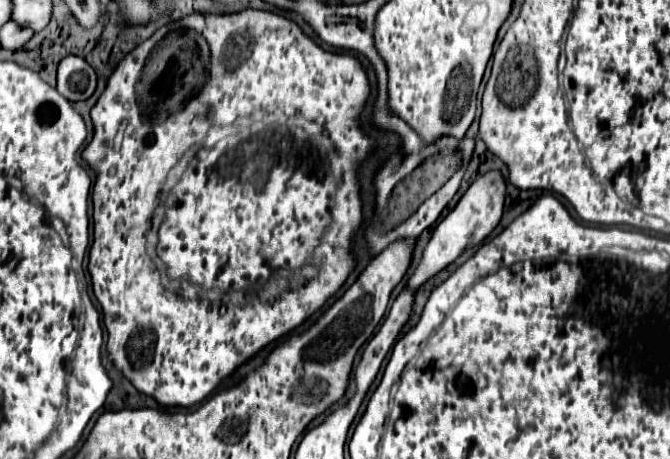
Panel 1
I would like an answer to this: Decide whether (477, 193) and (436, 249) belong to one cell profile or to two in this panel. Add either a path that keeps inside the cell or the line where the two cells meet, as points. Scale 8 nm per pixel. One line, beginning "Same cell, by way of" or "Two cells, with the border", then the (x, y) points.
Same cell, by way of (465, 206)

